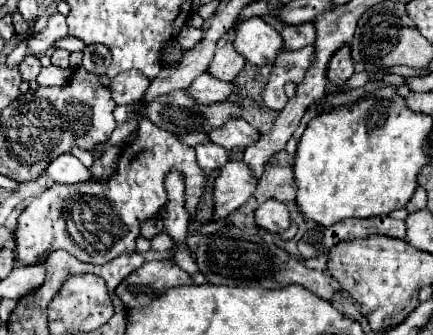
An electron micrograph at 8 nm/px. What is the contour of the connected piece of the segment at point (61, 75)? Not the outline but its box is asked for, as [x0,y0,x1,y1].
[36,65,72,87]

